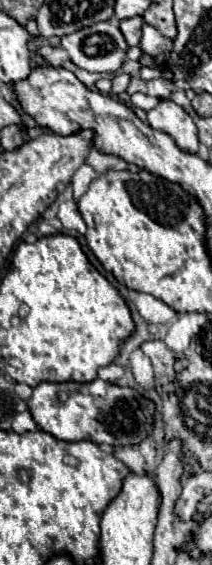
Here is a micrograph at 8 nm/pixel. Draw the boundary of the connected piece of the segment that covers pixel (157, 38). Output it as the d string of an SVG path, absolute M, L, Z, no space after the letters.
M144 23L142 39L140 39L142 53L146 53L150 57L158 57L158 55L164 55L168 51L168 45L170 45L170 41L158 29L154 29L152 25Z

